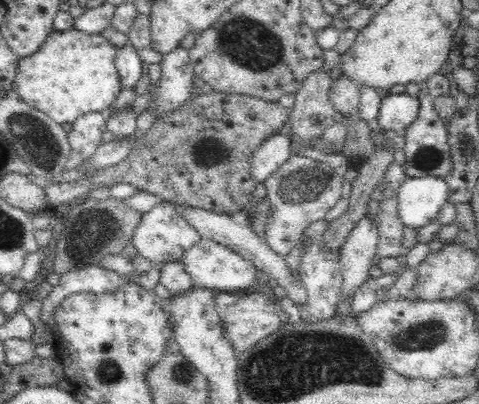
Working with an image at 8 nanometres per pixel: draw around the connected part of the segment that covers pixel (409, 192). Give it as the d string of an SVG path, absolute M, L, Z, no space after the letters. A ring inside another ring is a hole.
M439 176L406 177L397 190L399 218L406 227L418 229L436 220L447 201L447 184Z

